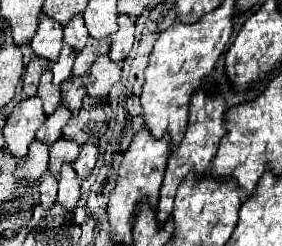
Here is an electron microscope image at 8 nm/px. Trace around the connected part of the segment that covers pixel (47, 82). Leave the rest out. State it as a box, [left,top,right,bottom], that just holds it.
[38,71,60,115]

